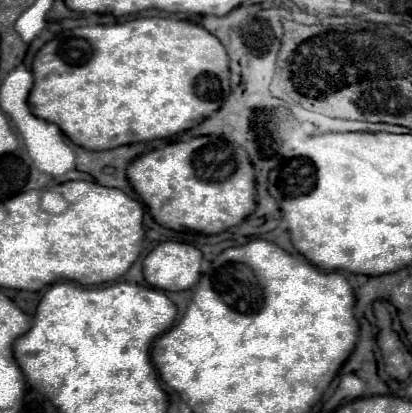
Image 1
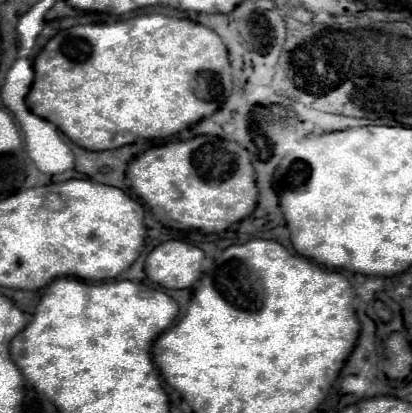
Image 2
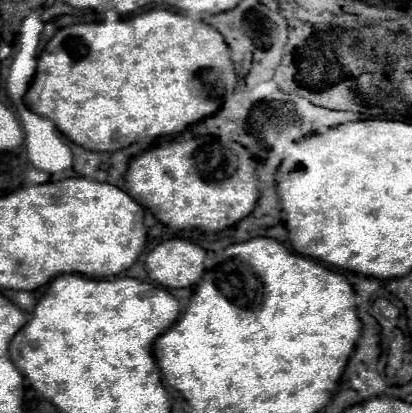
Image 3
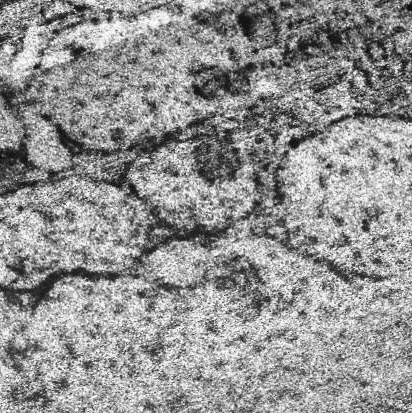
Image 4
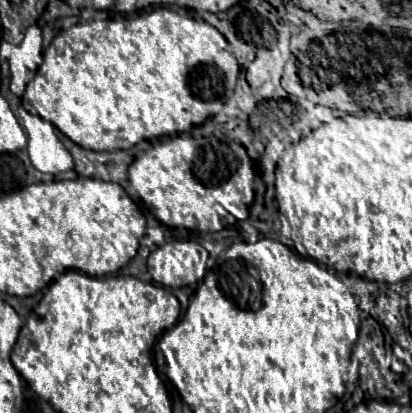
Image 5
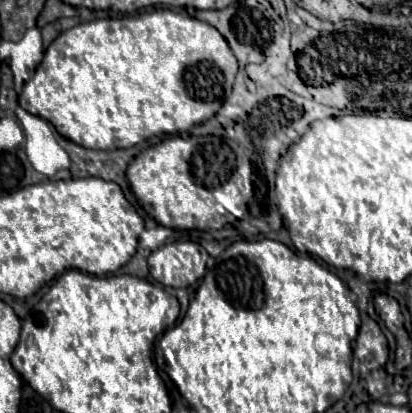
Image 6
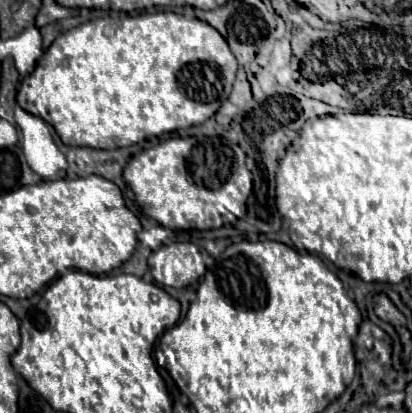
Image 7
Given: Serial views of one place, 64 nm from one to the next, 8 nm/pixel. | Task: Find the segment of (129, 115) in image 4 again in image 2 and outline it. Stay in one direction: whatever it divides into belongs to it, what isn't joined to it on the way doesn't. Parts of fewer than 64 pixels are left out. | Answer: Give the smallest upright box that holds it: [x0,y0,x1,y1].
[26,14,232,150]

